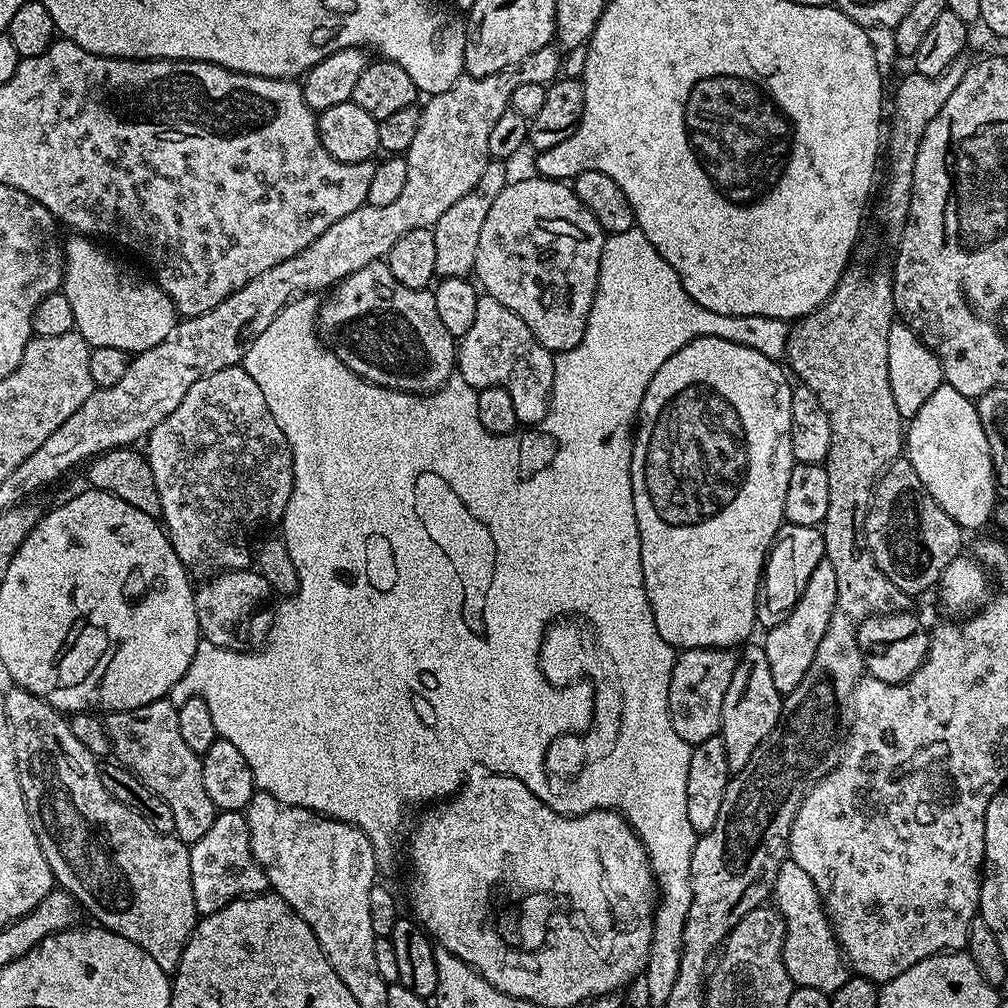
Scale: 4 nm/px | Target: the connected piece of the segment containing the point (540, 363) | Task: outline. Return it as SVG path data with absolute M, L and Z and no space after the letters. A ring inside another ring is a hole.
M478 295L478 310L466 334L459 337L456 350L456 368L466 382L477 390L502 386L514 402L514 414L524 426L536 426L548 412L548 403L554 386L554 356L530 334L526 322L506 310L498 298Z

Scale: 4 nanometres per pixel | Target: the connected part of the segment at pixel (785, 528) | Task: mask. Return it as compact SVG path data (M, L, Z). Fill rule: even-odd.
M781 524L764 561L764 574L756 595L756 622L761 629L778 626L794 610L798 598L802 598L802 590L806 590L806 582L810 582L810 574L814 574L814 566L822 559L825 559L824 533L819 527Z

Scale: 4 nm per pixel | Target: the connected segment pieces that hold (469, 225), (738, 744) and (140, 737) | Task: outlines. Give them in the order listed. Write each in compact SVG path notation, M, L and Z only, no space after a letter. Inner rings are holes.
M489 159L486 170L482 170L482 178L474 182L474 190L470 190L470 194L462 194L462 198L458 198L454 206L449 206L446 214L442 214L442 218L438 218L438 222L432 225L435 247L434 270L437 277L467 277L475 269L482 225L486 223L486 214L490 214L490 206L494 206L498 194L502 194L502 190L510 182L508 167L503 160Z
M748 642L739 649L738 659L734 666L734 678L730 678L730 686L726 686L726 698L722 702L722 718L719 735L726 746L726 762L729 773L742 770L746 762L750 762L750 754L758 750L758 746L774 730L784 705L782 694L774 686L770 675L770 665L766 659L763 643Z
M171 699L155 700L134 710L109 712L103 717L104 733L112 743L115 763L130 769L174 814L174 834L183 844L191 845L214 826L218 809L210 802L202 783L201 753L190 750L178 726L178 707Z

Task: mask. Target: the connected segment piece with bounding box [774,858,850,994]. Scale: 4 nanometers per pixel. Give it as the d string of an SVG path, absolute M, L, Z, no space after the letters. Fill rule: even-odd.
M791 858L784 860L778 870L774 904L780 917L784 919L782 958L786 974L790 974L793 985L822 990L829 994L838 991L850 978L850 969L840 951L840 943L832 932L828 913L824 911L824 901L821 900L814 882L810 882L810 874L806 874L806 870L802 870L802 866L798 866L798 862Z

